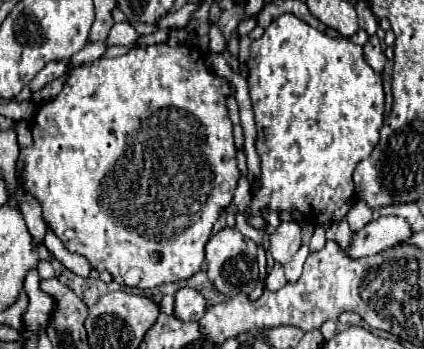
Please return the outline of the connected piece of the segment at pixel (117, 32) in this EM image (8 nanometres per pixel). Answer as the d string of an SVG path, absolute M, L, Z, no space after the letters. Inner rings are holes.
M116 23L106 39L108 45L132 45L136 39L130 39L130 23Z

